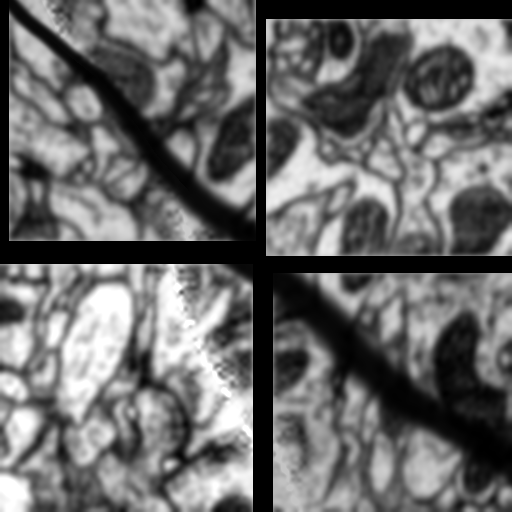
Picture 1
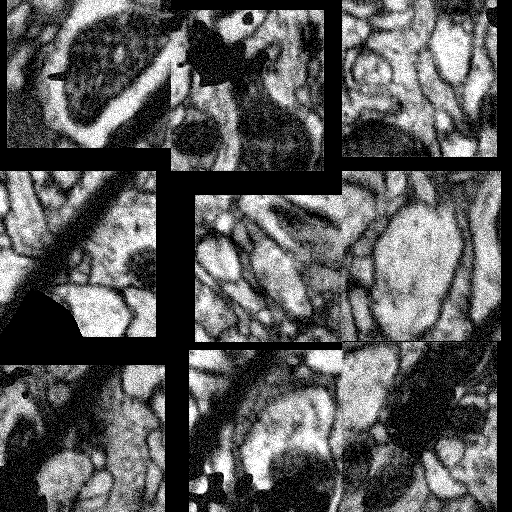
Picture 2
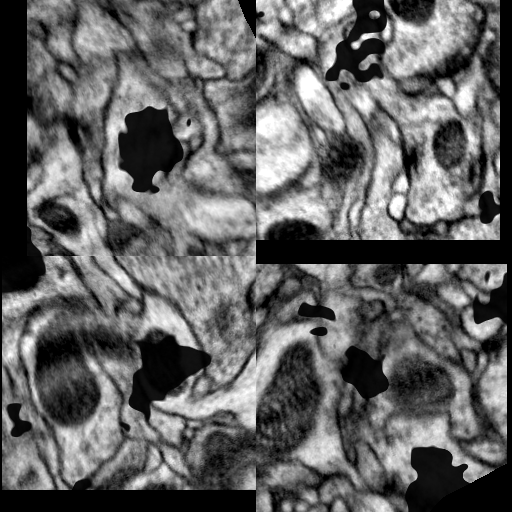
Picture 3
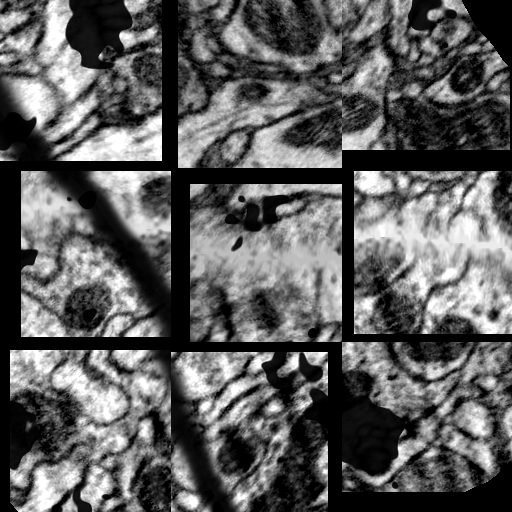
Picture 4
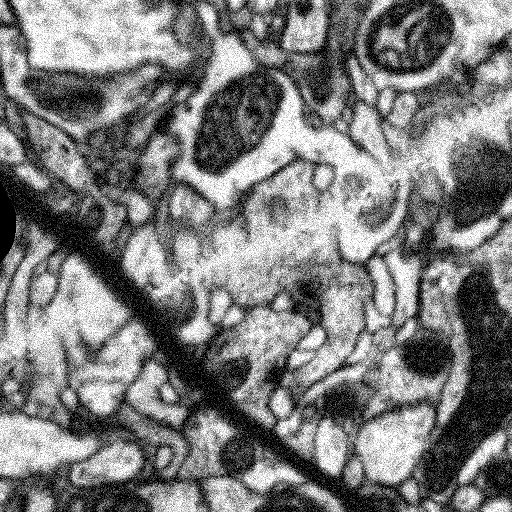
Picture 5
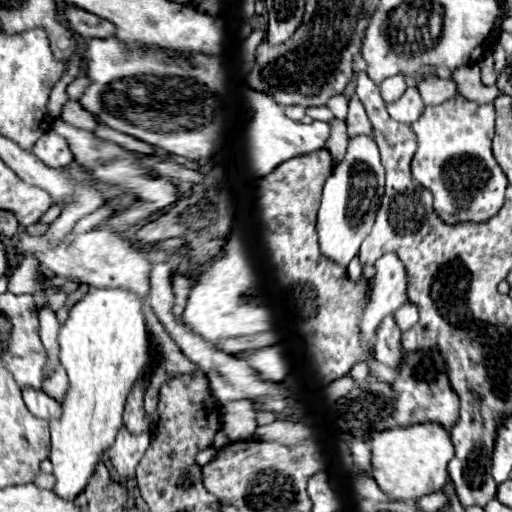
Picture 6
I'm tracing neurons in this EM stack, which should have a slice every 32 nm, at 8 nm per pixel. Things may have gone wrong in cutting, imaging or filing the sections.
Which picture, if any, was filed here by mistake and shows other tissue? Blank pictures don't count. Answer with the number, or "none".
none

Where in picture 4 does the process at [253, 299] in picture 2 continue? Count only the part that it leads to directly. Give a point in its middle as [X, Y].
[134, 3]

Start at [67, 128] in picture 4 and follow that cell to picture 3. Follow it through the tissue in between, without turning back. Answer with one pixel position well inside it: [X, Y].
[135, 217]

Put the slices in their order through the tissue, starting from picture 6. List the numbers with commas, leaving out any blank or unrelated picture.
6, 4, 1, 3, 5, 2

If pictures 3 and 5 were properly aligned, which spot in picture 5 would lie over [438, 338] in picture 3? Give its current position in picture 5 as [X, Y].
[48, 139]

